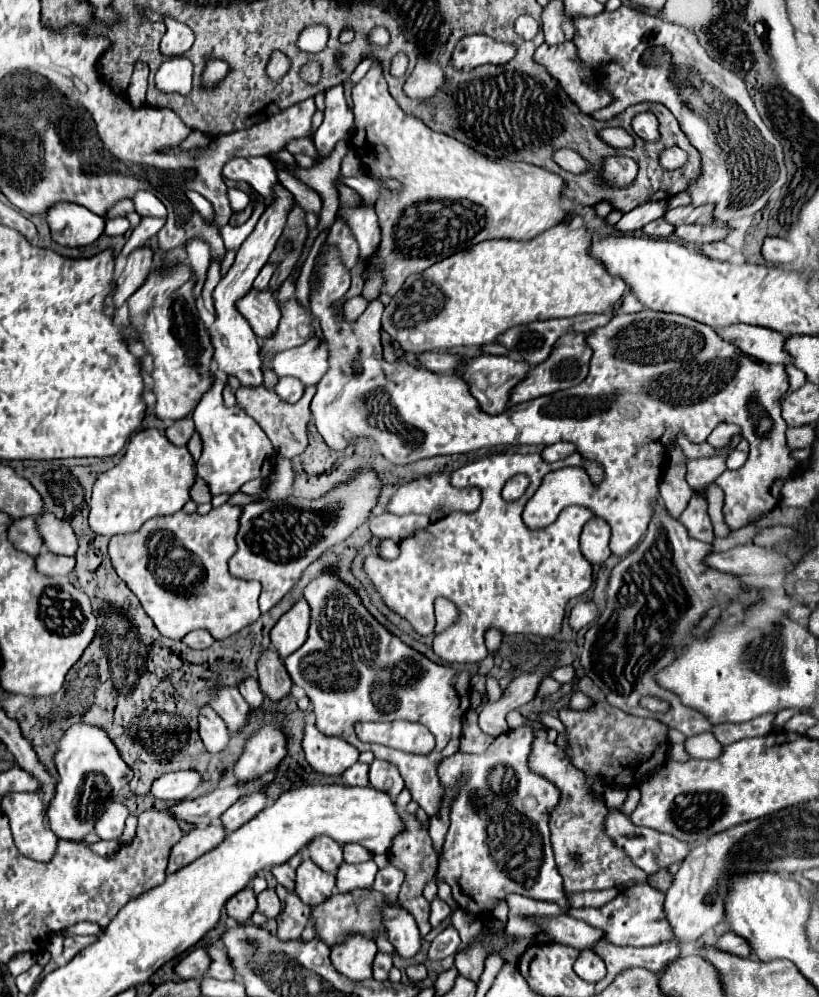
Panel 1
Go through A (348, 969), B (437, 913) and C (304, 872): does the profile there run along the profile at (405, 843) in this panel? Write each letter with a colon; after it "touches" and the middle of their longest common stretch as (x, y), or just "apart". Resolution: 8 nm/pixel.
A: apart
B: touches (429, 916)
C: apart

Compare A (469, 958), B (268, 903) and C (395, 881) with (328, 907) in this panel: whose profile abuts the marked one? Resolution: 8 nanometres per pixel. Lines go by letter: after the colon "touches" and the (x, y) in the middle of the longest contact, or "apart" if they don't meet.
A: apart
B: apart
C: touches (380, 892)

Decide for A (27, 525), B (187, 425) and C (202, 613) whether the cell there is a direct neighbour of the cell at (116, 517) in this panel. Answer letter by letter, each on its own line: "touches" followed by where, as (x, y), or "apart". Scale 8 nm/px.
A: apart
B: touches (171, 441)
C: touches (144, 523)

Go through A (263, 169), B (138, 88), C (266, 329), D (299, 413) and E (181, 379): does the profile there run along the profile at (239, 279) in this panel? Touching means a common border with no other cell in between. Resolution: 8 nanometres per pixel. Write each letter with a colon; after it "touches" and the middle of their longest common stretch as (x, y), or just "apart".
A: touches (274, 196)
B: apart
C: touches (245, 317)
D: touches (251, 388)
E: touches (212, 347)

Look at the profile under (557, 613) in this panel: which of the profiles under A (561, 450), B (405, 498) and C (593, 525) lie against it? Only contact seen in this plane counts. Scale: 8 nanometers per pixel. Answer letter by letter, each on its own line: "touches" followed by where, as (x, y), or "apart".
A: touches (556, 460)
B: touches (462, 488)
C: touches (579, 543)

